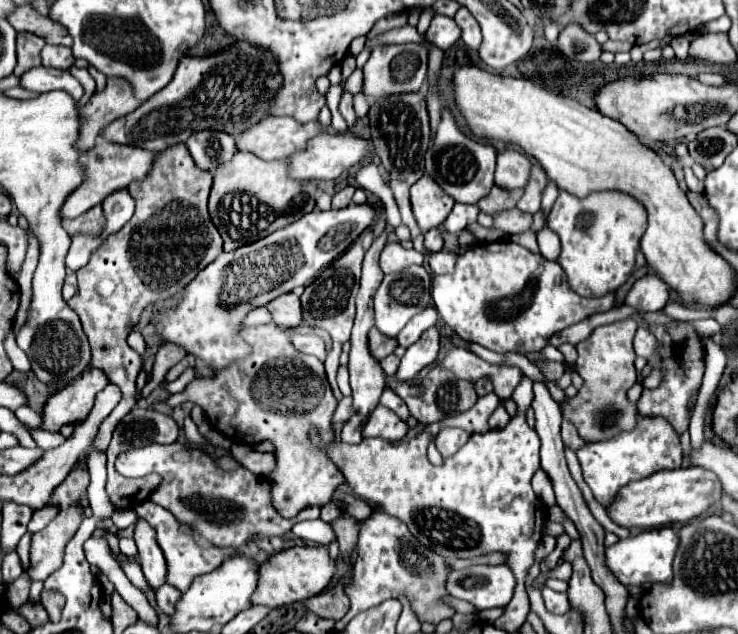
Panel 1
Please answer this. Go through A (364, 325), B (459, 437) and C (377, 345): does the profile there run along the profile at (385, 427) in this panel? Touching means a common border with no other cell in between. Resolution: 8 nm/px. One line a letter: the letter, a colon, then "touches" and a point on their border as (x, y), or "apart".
A: touches (367, 419)
B: apart
C: apart

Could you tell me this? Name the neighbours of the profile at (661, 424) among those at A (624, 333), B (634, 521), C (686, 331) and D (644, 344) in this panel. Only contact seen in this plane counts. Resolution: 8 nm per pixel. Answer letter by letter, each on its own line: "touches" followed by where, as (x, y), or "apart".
A: touches (617, 431)
B: touches (641, 479)
C: touches (662, 417)
D: apart

